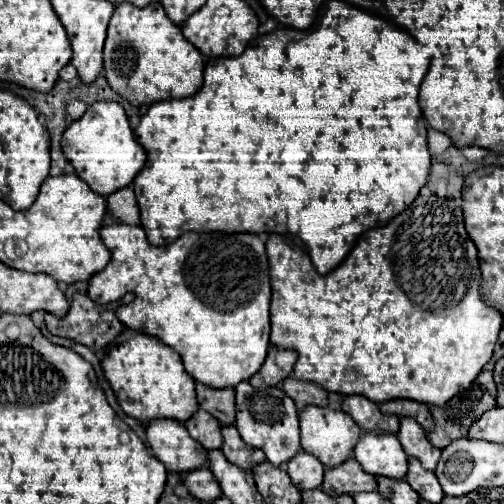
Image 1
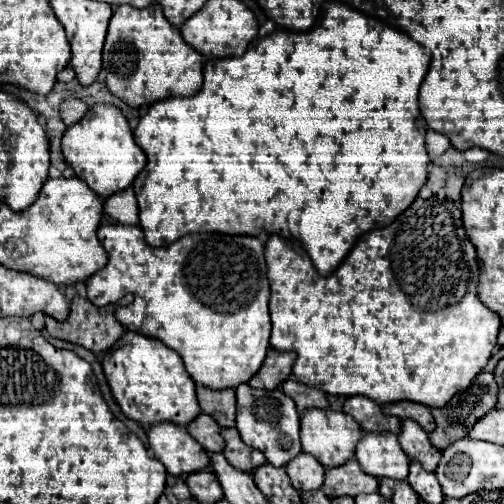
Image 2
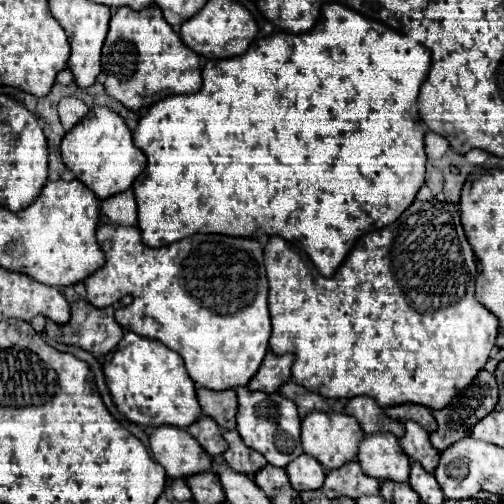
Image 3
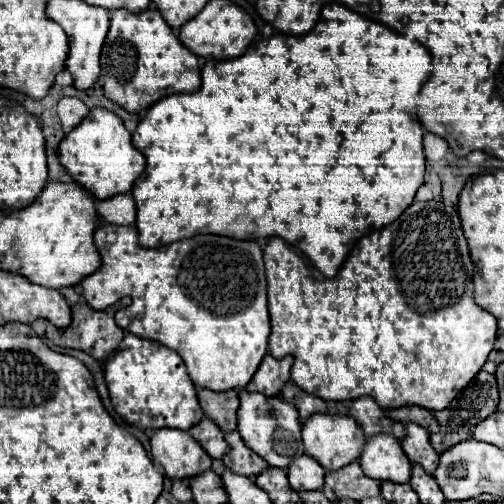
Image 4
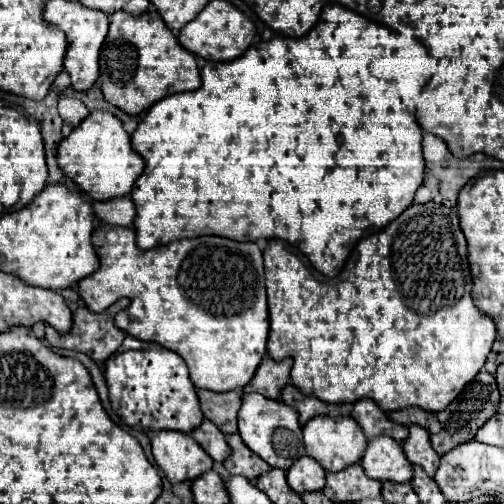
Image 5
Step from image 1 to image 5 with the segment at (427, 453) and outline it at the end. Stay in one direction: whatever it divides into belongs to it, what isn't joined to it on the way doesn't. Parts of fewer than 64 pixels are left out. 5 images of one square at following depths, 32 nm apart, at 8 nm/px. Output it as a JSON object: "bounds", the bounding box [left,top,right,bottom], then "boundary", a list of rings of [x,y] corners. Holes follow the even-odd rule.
{"bounds":[402,424,440,478],"boundary":[[[414,424],[408,426],[408,428],[410,428],[410,436],[402,444],[404,454],[412,464],[422,466],[426,470],[426,474],[432,478],[438,464],[440,464],[440,456],[430,446],[430,434],[426,432],[426,428],[420,428],[420,426],[414,426]]]}

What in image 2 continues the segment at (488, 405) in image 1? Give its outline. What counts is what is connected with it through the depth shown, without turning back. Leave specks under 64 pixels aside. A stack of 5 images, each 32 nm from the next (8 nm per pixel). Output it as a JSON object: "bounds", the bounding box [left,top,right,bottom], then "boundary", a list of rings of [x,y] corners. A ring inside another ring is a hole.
{"bounds":[430,370,498,450],"boundary":[[[482,370],[474,382],[460,394],[456,394],[446,406],[442,408],[434,408],[432,416],[436,420],[436,430],[430,434],[430,442],[434,444],[434,448],[444,450],[448,448],[452,442],[464,438],[460,432],[470,432],[472,424],[476,424],[476,420],[480,420],[484,414],[488,414],[494,406],[496,406],[496,396],[498,396],[498,386],[494,380],[494,374]]]}

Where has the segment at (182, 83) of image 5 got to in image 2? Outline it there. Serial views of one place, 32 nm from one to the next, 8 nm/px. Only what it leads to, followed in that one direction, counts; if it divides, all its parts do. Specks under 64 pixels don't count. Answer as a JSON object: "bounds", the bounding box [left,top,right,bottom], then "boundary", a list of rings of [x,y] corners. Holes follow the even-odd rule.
{"bounds":[102,2,202,108],"boundary":[[[158,2],[142,10],[128,4],[114,8],[102,66],[108,90],[132,108],[150,106],[172,96],[192,96],[202,88],[202,56],[164,18]]]}

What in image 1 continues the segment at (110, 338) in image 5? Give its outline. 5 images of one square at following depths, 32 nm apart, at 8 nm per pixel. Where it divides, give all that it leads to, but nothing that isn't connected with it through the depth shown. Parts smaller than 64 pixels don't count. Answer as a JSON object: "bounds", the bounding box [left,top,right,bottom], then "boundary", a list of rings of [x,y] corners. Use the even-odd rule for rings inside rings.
{"bounds":[46,294,124,350],"boundary":[[[74,294],[70,310],[68,310],[68,314],[64,318],[56,318],[52,314],[46,314],[46,328],[54,336],[70,338],[74,342],[80,342],[80,344],[92,348],[92,350],[100,350],[100,348],[110,346],[116,340],[116,336],[124,330],[122,322],[114,314],[116,308],[118,308],[118,302],[100,306],[100,304],[94,304],[86,294]]]}

